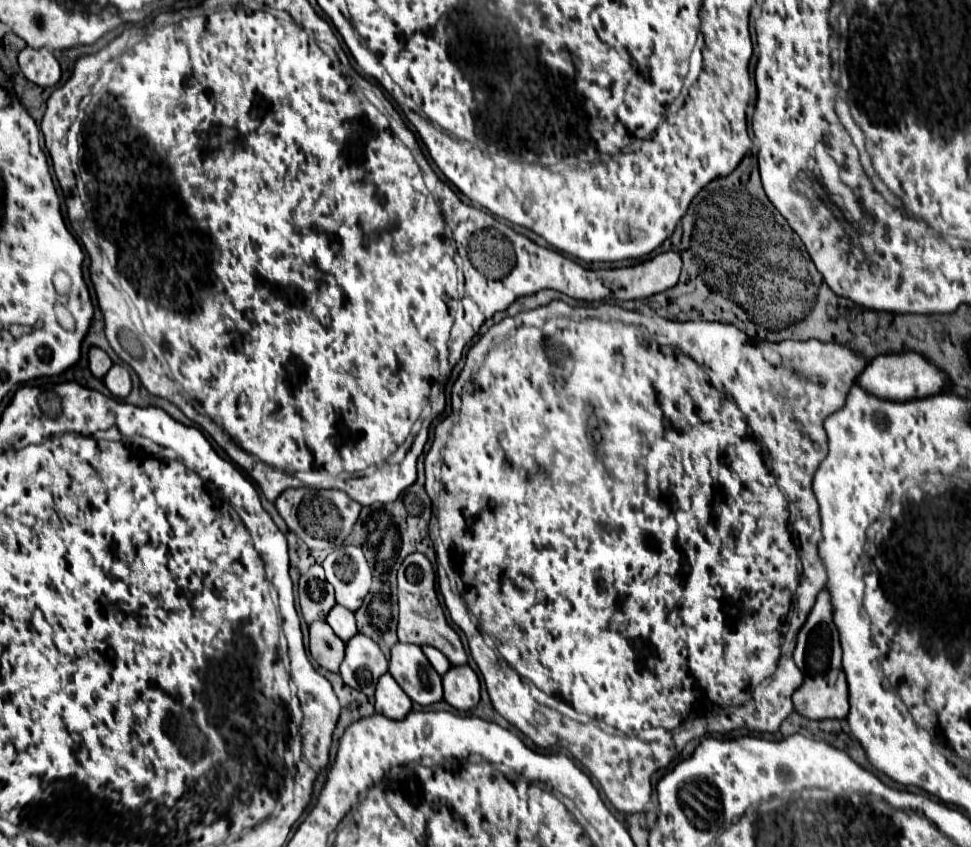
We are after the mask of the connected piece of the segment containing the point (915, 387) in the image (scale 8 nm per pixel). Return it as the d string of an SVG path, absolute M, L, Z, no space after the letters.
M884 354L880 358L874 358L866 366L866 370L858 378L858 384L878 398L906 402L914 398L940 394L946 388L948 378L944 378L944 374L940 374L940 370L932 366L932 362L924 362L920 354Z

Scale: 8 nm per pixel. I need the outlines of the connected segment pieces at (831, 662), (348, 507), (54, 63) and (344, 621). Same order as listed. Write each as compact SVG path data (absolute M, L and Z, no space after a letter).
M822 590L816 598L806 624L798 634L798 644L794 650L794 662L804 674L804 684L794 692L794 712L808 720L842 720L848 716L848 686L842 670L842 648L838 640L838 630L832 622L832 606L828 590Z
M308 488L284 490L284 494L280 494L276 500L276 508L280 516L286 520L288 528L312 550L334 550L336 546L340 546L352 532L352 526L356 524L356 518L362 510L358 502L354 502L348 494L340 490L308 490Z
M26 46L18 54L18 62L22 64L20 68L24 76L38 86L54 86L60 80L60 64L54 54L46 48L34 50Z
M334 606L328 616L326 622L330 624L330 628L336 632L338 638L342 638L344 642L348 642L358 630L356 630L356 622L354 622L354 612L346 610L344 606Z

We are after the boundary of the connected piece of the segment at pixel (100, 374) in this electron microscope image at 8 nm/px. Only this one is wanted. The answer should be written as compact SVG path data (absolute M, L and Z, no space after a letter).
M90 348L90 352L88 352L88 362L90 362L92 374L94 374L98 380L104 380L106 372L112 368L110 356L108 356L104 350L100 350L100 348Z

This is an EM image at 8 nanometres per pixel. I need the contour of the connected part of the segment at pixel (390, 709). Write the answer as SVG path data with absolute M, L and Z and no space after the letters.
M384 674L376 686L376 714L392 720L402 720L410 710L412 700L390 674Z

